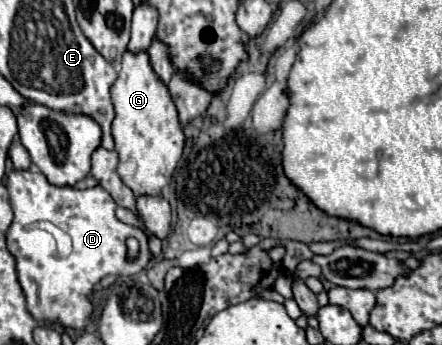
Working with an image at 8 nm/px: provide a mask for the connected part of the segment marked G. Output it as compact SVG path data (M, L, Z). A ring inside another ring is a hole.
M130 51L124 53L122 69L110 89L110 97L116 113L112 121L112 135L120 159L118 175L136 197L160 197L162 187L170 183L172 173L182 157L184 133L178 121L176 105L166 85L162 85L162 81L158 81L156 73L150 69L146 51L138 55L132 55Z

